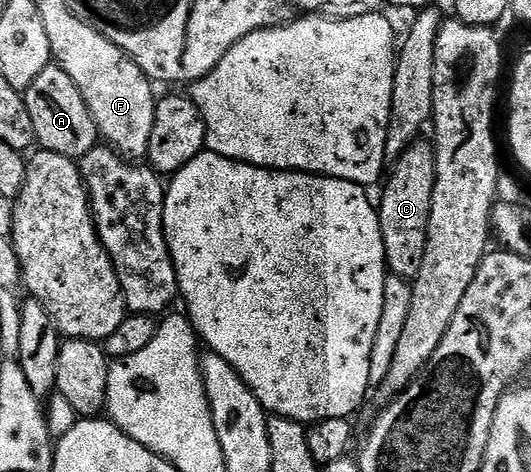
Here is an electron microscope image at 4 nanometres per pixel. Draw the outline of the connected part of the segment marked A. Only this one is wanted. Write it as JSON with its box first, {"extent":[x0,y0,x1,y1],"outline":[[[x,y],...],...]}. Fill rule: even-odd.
{"extent":[23,65,97,159],"outline":[[[48,65],[46,71],[42,71],[42,75],[34,79],[34,83],[30,83],[23,99],[30,111],[33,138],[43,148],[58,155],[79,159],[97,145],[96,124],[86,107],[86,99],[82,99],[82,91],[74,83],[74,79],[70,79],[70,75],[60,69],[59,65]]]}

